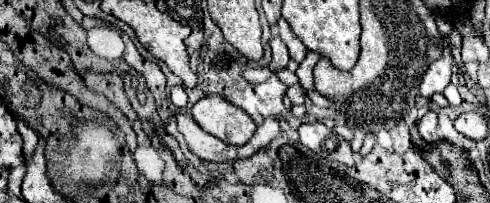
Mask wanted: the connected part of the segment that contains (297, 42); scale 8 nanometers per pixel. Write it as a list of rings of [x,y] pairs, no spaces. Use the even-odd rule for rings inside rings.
[[[278,22],[278,28],[280,28],[280,38],[284,40],[284,44],[290,50],[290,58],[294,58],[296,62],[302,62],[306,58],[306,52],[308,52],[308,48],[304,46],[304,42],[292,32],[292,28],[290,28],[288,22]]]

